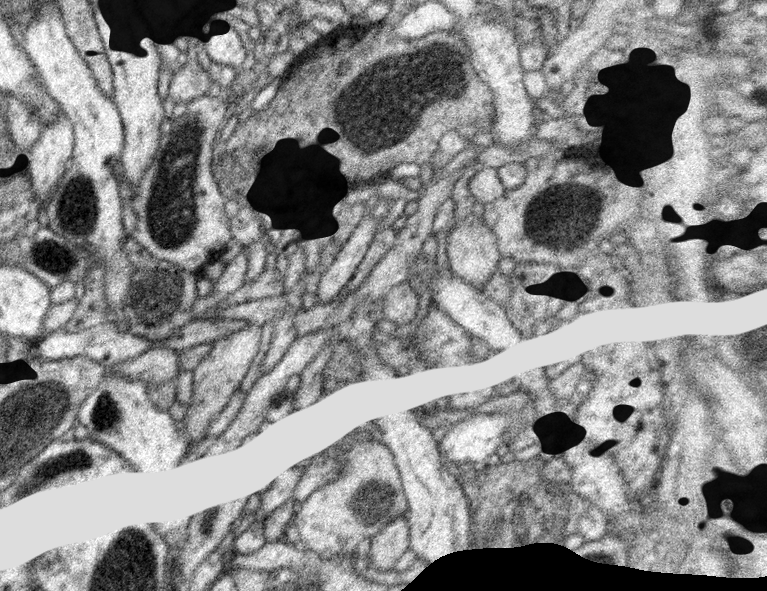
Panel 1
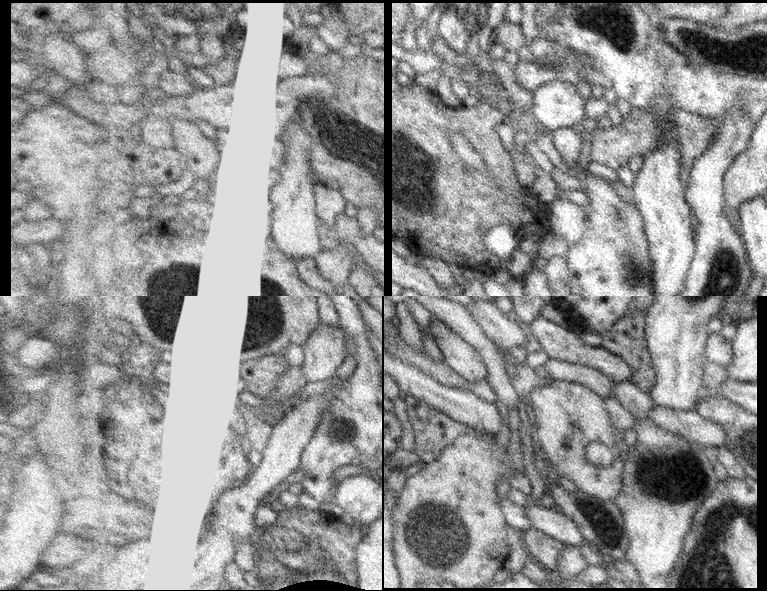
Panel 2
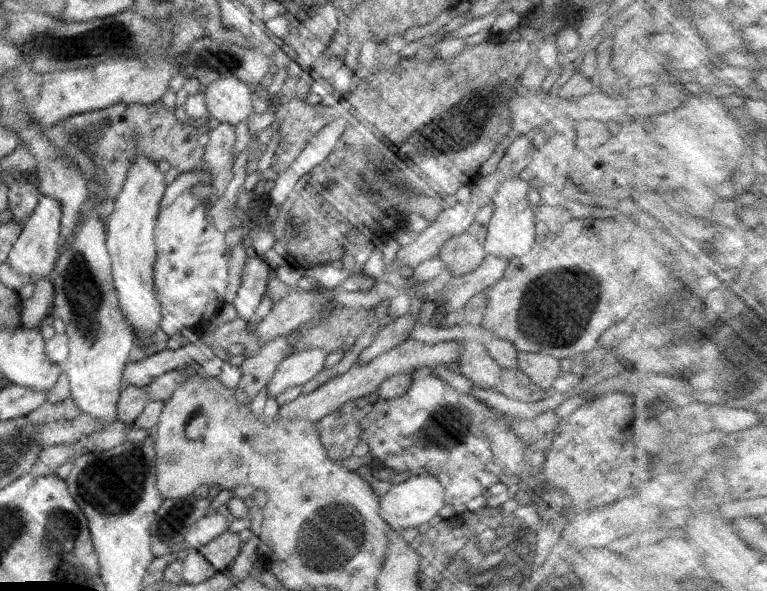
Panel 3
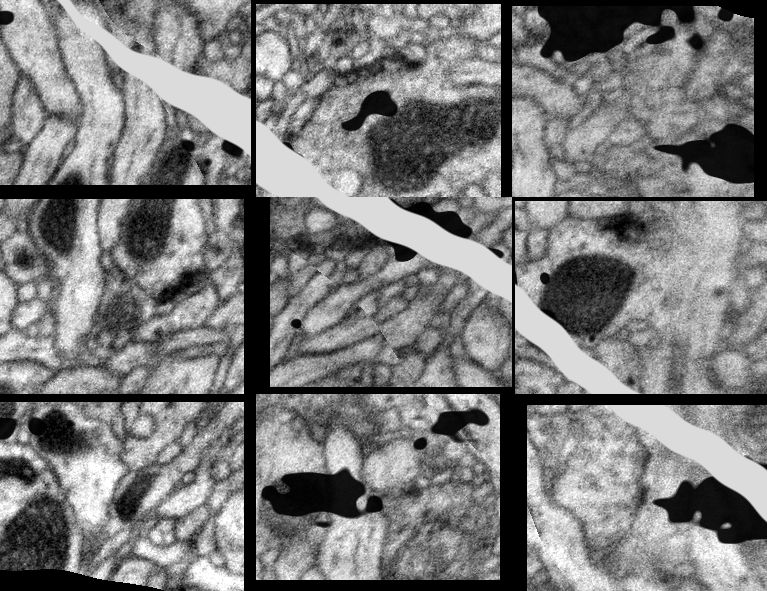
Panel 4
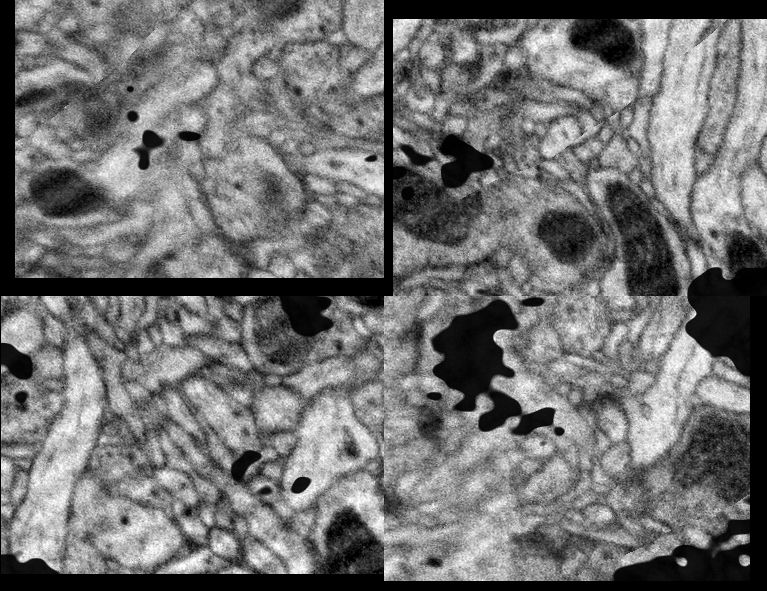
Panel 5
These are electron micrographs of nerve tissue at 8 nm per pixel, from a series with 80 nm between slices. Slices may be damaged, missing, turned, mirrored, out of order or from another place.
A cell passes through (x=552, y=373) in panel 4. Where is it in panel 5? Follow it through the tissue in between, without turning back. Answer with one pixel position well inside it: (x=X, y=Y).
(x=16, y=410)

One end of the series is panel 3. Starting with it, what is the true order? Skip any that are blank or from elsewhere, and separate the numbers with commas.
3, 2, 4, 1, 5

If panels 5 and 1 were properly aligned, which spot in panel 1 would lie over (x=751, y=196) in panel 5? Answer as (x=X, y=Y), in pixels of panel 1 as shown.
(x=63, y=130)

